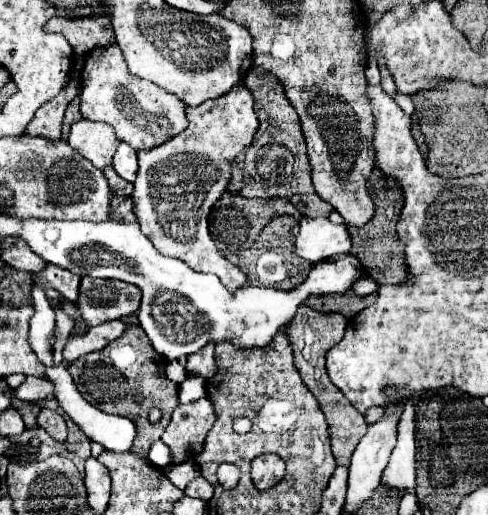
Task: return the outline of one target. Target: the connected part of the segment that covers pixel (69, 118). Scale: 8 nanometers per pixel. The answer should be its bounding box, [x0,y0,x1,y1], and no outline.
[62,96,82,140]

